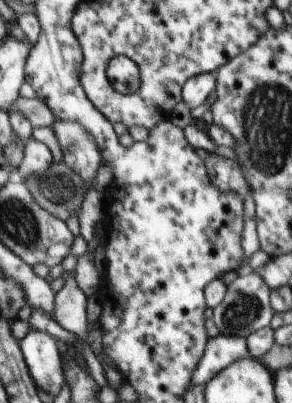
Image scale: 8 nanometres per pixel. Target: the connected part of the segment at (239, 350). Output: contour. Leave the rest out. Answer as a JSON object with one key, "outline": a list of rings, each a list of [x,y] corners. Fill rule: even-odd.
{"outline":[[[218,335],[209,338],[203,358],[195,369],[192,386],[206,385],[225,367],[241,359],[251,358],[247,339],[244,336]]]}

